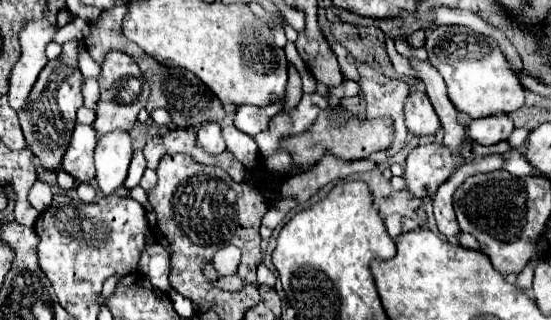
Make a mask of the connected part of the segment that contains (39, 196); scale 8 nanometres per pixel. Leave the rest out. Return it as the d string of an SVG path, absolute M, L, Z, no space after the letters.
M37 181L33 187L31 187L31 191L29 191L29 203L41 213L41 211L45 211L45 207L49 207L49 203L51 203L51 187L45 183L45 181Z

